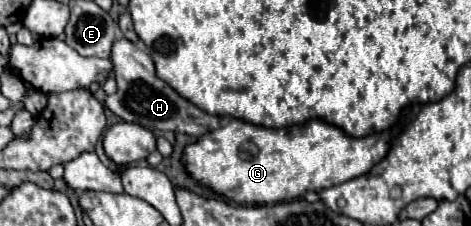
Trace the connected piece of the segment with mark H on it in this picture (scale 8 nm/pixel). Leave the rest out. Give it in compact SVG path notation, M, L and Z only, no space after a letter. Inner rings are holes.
M117 37L111 49L111 63L119 89L117 93L107 95L105 107L123 121L143 125L151 131L177 131L177 133L187 133L191 137L201 137L203 133L219 127L219 117L201 111L199 107L183 99L177 91L173 91L165 81L161 81L155 75L153 59L133 41L127 41L125 37Z

